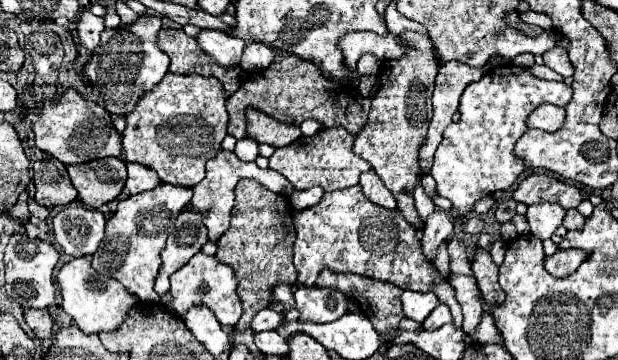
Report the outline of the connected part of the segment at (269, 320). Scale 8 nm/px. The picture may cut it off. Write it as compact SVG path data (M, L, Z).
M263 308L263 310L259 310L259 312L253 316L253 320L251 320L251 330L253 330L255 334L259 334L259 332L263 332L263 330L273 330L275 326L279 326L283 321L283 314L276 313L271 308Z

